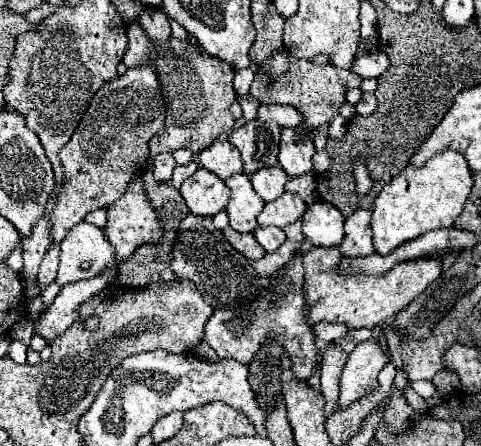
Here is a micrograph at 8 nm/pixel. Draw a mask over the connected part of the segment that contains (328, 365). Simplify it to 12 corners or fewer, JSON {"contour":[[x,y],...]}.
{"contour":[[329,345],[321,363],[325,417],[339,409],[347,353]]}

